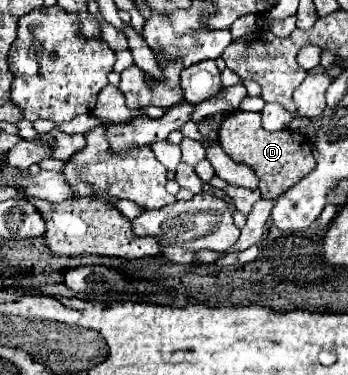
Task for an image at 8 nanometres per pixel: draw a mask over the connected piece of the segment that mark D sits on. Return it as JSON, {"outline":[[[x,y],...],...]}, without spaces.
{"outline":[[[234,111],[228,113],[218,131],[218,143],[222,151],[236,163],[250,165],[260,179],[260,193],[264,199],[276,199],[280,193],[296,185],[312,167],[316,167],[312,155],[312,143],[306,135],[296,131],[264,131],[260,125],[260,113]]]}

